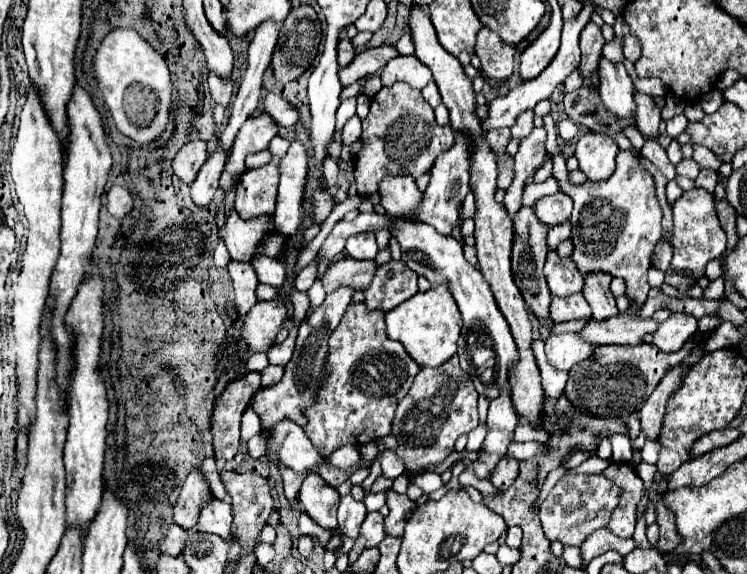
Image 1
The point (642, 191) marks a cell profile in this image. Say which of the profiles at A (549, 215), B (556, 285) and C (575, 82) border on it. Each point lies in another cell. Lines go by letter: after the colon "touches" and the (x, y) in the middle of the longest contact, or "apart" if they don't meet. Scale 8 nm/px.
A: touches (571, 200)
B: touches (576, 267)
C: apart

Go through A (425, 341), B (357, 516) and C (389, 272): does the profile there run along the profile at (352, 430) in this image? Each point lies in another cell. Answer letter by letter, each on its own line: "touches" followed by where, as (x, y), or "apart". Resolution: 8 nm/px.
A: touches (399, 342)
B: apart
C: touches (373, 309)

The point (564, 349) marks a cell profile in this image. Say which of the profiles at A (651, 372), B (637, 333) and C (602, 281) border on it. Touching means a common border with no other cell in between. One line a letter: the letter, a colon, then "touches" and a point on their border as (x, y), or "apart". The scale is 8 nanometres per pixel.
A: touches (583, 361)
B: touches (586, 340)
C: apart

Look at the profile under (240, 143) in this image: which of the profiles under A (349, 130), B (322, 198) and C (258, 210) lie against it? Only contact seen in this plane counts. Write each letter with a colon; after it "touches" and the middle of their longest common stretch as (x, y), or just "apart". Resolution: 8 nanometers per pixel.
A: apart
B: apart
C: touches (239, 176)

